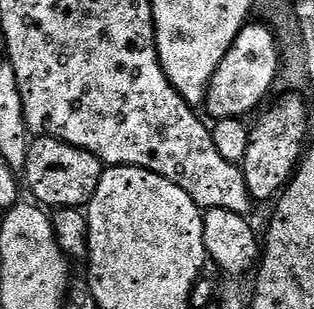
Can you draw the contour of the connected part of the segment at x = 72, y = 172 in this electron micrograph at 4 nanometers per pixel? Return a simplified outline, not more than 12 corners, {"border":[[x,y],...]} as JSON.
{"border":[[40,136],[25,167],[32,197],[48,209],[90,204],[103,161]]}

